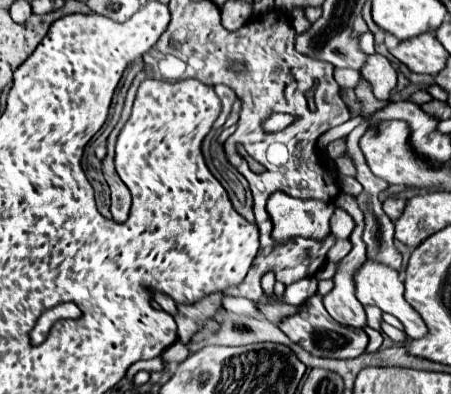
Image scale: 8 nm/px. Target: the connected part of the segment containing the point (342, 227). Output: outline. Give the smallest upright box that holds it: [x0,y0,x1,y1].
[331,209,355,239]

